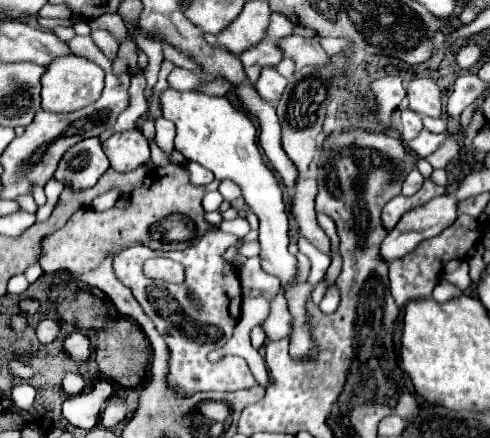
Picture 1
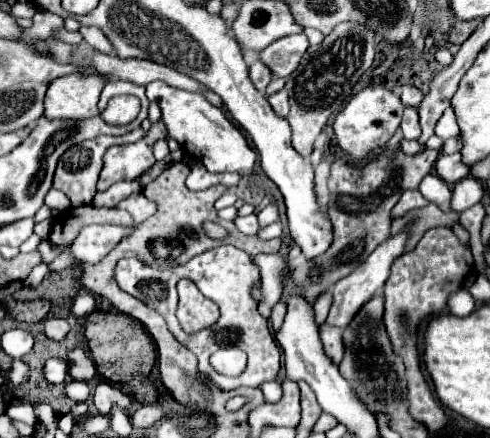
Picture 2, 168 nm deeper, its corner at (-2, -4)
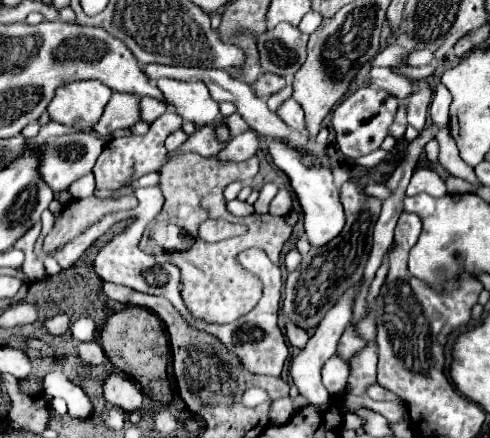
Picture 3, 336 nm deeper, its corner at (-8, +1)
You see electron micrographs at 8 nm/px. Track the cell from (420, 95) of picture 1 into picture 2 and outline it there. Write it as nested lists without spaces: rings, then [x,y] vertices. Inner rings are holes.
[[[404,85],[400,95],[402,95],[402,103],[408,105],[408,107],[418,107],[422,103],[422,99],[424,99],[424,93],[420,89],[416,89],[416,87],[410,87],[410,85]]]

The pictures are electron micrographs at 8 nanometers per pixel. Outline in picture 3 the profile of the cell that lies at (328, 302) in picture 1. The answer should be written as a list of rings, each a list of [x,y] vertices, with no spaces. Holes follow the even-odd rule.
[[[332,356],[322,368],[322,384],[330,392],[330,396],[342,396],[346,392],[348,366],[338,356]]]

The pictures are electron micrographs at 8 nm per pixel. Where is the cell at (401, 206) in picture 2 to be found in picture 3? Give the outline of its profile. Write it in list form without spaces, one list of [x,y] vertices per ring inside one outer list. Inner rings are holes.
[[[418,168],[414,174],[412,174],[412,180],[410,180],[410,186],[406,190],[406,196],[416,196],[420,192],[428,192],[430,196],[434,198],[440,198],[440,196],[446,196],[446,186],[444,186],[444,180],[430,168]]]

